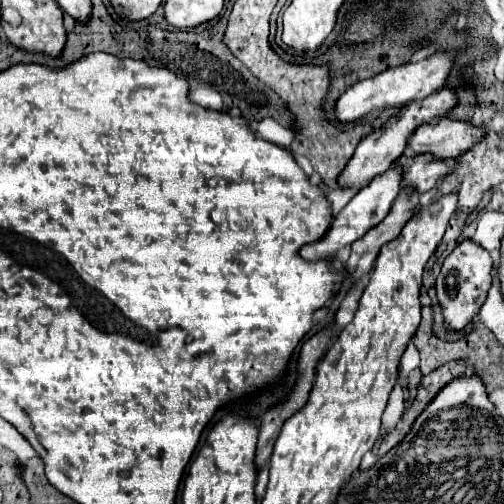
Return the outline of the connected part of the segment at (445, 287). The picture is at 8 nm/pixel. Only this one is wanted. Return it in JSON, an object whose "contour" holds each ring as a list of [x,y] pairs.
{"contour":[[[470,239],[458,243],[458,247],[448,255],[436,279],[436,295],[442,307],[446,331],[462,331],[468,323],[472,323],[472,319],[476,317],[476,311],[480,311],[480,307],[484,305],[488,289],[492,285],[490,271],[492,271],[490,253]]]}

